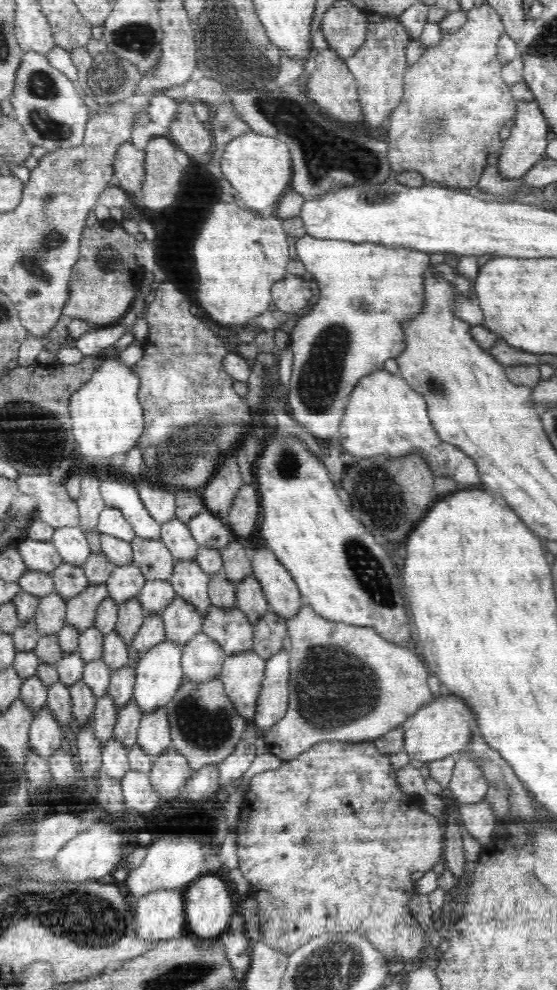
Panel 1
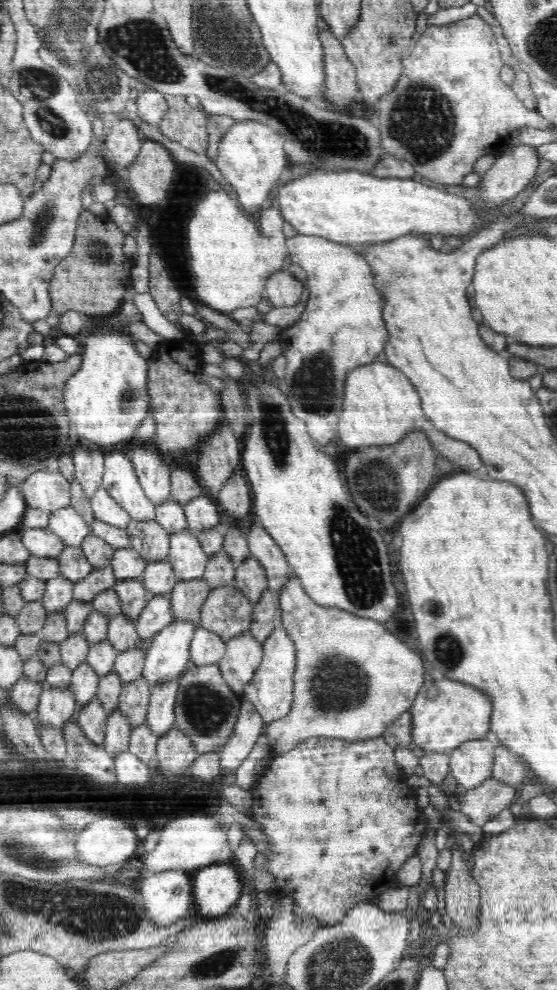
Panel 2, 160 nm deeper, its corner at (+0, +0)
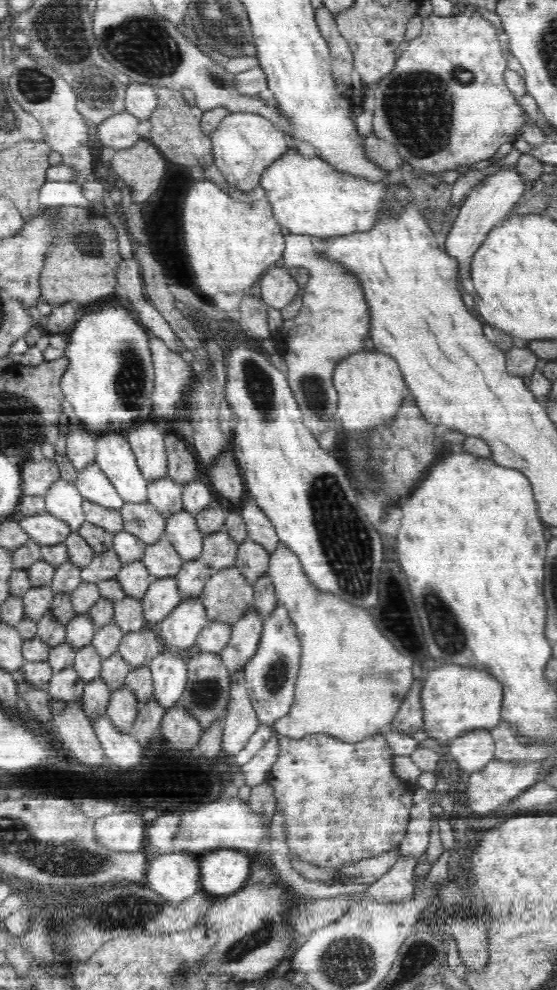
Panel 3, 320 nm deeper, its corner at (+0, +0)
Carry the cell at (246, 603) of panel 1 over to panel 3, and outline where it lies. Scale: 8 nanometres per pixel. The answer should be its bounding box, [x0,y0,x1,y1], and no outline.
[235,538,272,585]

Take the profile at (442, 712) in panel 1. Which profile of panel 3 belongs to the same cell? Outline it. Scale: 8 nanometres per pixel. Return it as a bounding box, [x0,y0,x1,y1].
[419,665,502,747]

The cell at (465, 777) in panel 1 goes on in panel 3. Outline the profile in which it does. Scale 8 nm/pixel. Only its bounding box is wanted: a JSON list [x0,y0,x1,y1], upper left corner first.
[446,731,495,774]

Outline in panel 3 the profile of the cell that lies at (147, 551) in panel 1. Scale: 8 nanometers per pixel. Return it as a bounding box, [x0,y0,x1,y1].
[121,501,166,547]

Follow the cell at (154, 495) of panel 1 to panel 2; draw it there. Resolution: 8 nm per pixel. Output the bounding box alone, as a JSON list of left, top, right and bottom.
[126,445,171,506]

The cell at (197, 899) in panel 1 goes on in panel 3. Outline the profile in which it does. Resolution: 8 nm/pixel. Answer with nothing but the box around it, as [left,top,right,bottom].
[199,848,250,894]

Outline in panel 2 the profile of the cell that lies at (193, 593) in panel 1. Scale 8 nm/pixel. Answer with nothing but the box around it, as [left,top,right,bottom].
[168,529,208,581]

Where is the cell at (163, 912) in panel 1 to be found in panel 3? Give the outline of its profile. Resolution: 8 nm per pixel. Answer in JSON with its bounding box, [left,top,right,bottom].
[144,851,201,906]

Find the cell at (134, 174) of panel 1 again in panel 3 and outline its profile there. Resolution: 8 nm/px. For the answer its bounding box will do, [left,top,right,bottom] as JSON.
[94,112,141,151]

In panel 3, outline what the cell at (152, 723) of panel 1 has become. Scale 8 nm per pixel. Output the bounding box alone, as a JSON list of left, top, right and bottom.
[150,652,187,710]

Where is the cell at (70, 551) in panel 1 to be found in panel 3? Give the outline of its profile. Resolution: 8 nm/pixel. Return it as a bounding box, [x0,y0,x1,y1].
[45,479,87,533]

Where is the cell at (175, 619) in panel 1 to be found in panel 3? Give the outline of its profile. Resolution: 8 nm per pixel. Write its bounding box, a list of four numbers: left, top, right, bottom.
[176,560,216,601]

